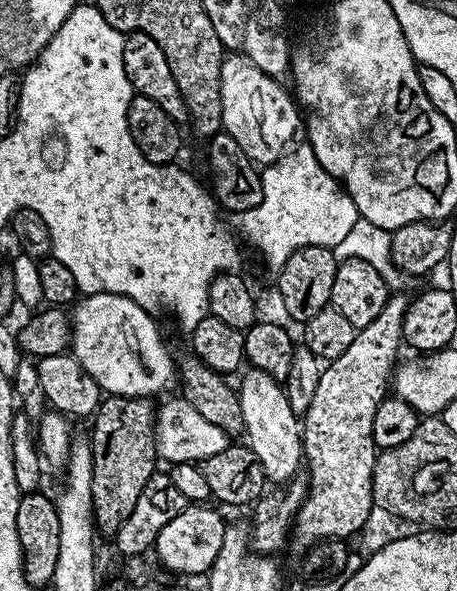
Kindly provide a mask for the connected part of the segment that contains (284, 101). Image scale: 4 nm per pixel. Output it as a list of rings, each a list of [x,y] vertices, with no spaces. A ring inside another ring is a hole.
[[[226,55],[222,58],[222,66],[220,67],[222,129],[228,135],[232,135],[232,139],[236,139],[236,143],[240,143],[244,155],[248,155],[250,161],[262,167],[278,161],[282,154],[295,144],[296,138],[294,136],[297,133],[299,136],[300,133],[299,106],[296,104],[295,98],[288,92],[287,86],[285,89],[282,84],[281,80],[269,77],[267,73],[260,71],[260,67],[256,67],[256,63],[252,63],[247,57]]]

